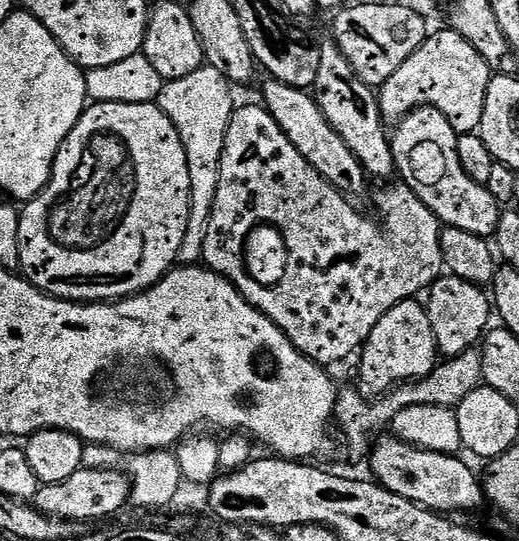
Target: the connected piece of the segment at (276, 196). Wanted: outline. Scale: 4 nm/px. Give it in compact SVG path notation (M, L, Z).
M238 107L234 111L225 135L221 177L201 251L204 267L235 285L238 294L275 322L308 360L322 366L337 364L353 351L354 355L387 310L400 300L424 293L446 271L441 249L443 225L404 182L397 182L381 196L382 206L393 208L393 236L397 244L375 221L356 212L353 204L350 197L331 186L295 150L264 107Z

